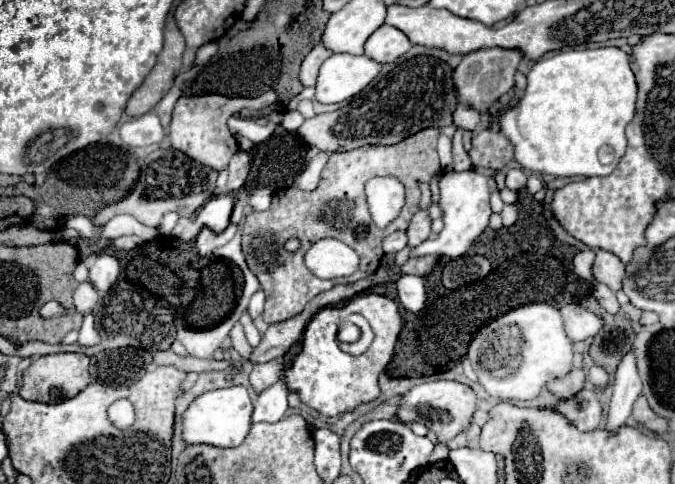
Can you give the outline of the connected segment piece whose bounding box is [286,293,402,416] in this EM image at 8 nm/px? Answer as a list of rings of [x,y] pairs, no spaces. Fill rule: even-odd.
[[[364,293],[352,298],[342,308],[322,308],[318,310],[304,330],[302,352],[296,356],[294,364],[286,368],[286,382],[292,392],[298,392],[302,402],[318,410],[324,416],[338,416],[354,410],[362,402],[372,402],[378,398],[378,376],[390,362],[394,354],[394,344],[402,330],[402,316],[398,304],[388,296]],[[352,314],[360,314],[370,324],[374,338],[368,350],[360,356],[352,356],[340,350],[336,340],[336,330],[342,322],[350,322]]]

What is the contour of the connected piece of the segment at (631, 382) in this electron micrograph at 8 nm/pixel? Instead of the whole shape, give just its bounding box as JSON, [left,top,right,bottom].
[604,352,640,434]

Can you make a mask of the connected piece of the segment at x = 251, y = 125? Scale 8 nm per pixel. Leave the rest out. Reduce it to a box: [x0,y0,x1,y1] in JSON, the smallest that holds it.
[227,115,276,144]

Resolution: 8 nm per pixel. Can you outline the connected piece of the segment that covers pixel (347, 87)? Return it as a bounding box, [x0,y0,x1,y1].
[316,54,380,104]

